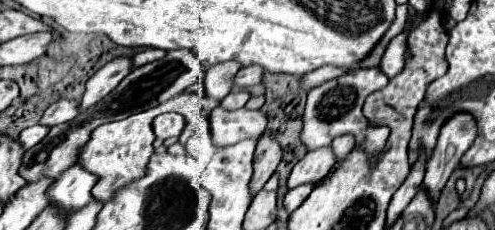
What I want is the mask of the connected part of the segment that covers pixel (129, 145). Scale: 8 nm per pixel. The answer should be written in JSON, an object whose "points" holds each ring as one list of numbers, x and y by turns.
{"points":[[181,93,175,99,169,99,167,103,161,103,153,109,135,113,127,119,121,121,113,121,113,123,105,123,101,127,97,127,89,139,89,143,85,143,85,147,79,151,77,155,77,163,97,175,97,183,93,185,91,197,99,203,107,203,121,187,125,187,125,183,131,183,133,179,141,179,141,175,145,175,145,167,151,159,151,155,155,153,153,149,153,129,151,129,151,121,153,117,167,113,167,111,177,111,177,113,185,113,185,117,191,117,191,111,195,111,199,107,199,95,195,93]]}

